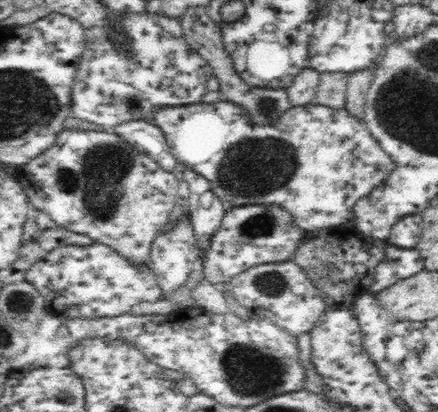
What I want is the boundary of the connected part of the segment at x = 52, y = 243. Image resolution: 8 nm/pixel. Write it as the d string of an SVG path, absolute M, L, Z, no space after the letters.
M40 213L33 221L38 224L39 231L42 231L42 235L38 235L38 241L44 251L49 252L67 245L89 246L88 243L95 242L93 239L88 239L87 235L80 235L58 226L49 215L44 215L44 213Z

